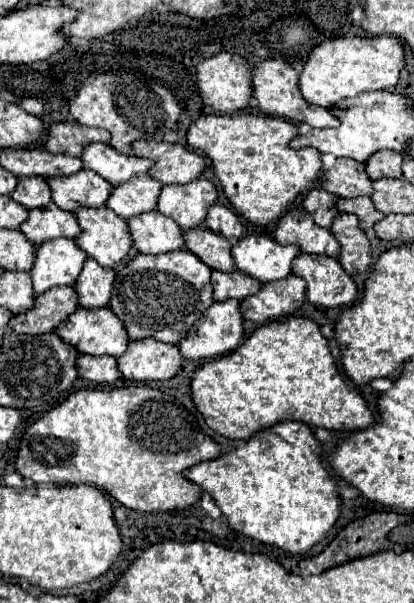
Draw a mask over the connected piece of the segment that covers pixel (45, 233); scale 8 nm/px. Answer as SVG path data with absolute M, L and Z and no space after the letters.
M49 203L43 209L31 209L27 223L23 223L21 231L29 241L41 245L49 239L69 237L75 239L81 233L81 227L73 213L59 209L55 203Z

